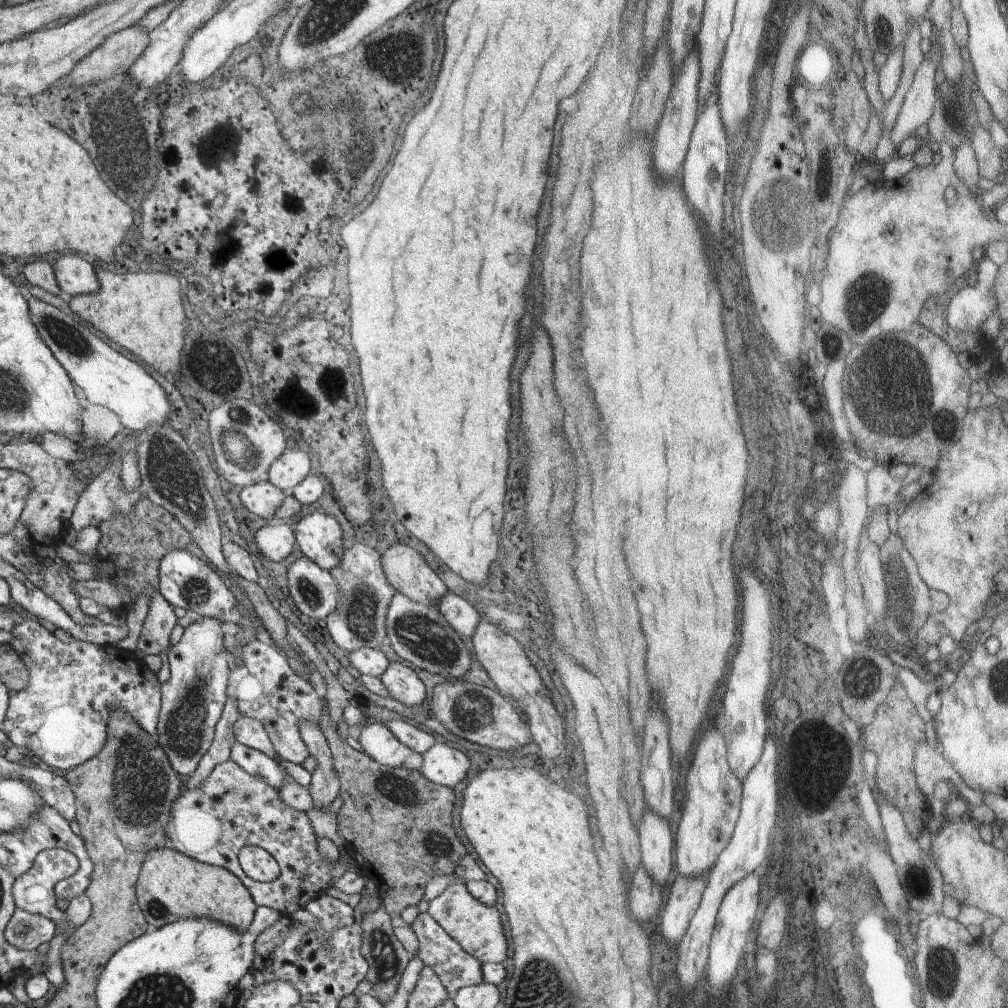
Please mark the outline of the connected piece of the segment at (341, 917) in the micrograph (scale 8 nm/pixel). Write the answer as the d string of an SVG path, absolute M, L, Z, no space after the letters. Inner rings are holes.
M326 894L311 899L306 908L317 918L326 932L355 924L354 907Z

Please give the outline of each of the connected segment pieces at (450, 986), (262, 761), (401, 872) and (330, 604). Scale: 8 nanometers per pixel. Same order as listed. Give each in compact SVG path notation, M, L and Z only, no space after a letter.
M420 913L411 925L419 940L418 957L425 966L432 968L444 985L449 996L453 996L461 988L474 986L483 981L481 962L475 956L468 954L448 933L430 916L430 913Z
M235 742L230 759L256 779L262 778L270 787L279 791L284 786L286 770L273 758L266 756L259 750Z
M346 742L330 752L334 760L334 771L340 781L338 793L343 800L337 813L337 834L344 839L348 858L356 861L363 876L376 882L378 896L388 914L391 917L400 916L407 906L422 900L426 885L433 876L455 874L458 860L468 852L468 848L464 848L456 838L456 828L452 824L452 808L456 796L452 790L428 782L419 771L382 766Z
M303 555L288 568L287 586L296 608L312 620L326 620L341 596L331 571Z

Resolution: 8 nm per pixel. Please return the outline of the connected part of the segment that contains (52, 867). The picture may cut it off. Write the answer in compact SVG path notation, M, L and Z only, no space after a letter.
M46 848L34 859L32 868L28 872L22 874L15 879L12 886L12 898L16 909L24 910L30 914L37 914L53 920L58 926L66 924L64 922L64 911L56 907L56 897L54 894L54 886L59 880L70 878L79 869L79 860L68 850L62 848Z

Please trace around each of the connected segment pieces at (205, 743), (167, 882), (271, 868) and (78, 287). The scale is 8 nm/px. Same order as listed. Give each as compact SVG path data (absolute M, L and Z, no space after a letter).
M202 617L183 630L180 640L168 651L170 678L161 684L161 711L157 739L175 772L191 775L208 752L215 726L227 699L230 651L224 648L222 623Z
M169 846L148 850L135 884L136 900L146 922L156 928L180 918L208 918L246 932L254 920L257 904L232 872L200 862Z
M245 846L239 850L238 860L244 874L256 882L272 882L279 875L276 859L263 848Z
M65 253L53 266L58 286L66 298L94 294L100 290L96 270L91 260L76 253Z

